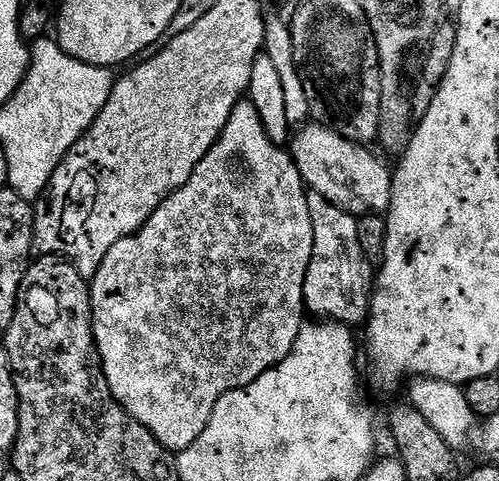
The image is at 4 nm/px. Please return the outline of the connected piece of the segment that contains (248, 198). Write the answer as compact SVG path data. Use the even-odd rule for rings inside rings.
M241 102L233 109L213 149L209 149L201 165L193 169L187 184L169 195L151 214L151 220L135 235L125 237L116 247L109 249L109 253L105 253L105 261L101 261L97 273L90 279L93 333L109 389L125 413L145 425L145 429L149 429L149 433L153 433L153 437L157 437L157 441L161 441L168 451L178 453L193 445L193 441L205 433L209 417L213 417L213 409L225 393L253 385L261 373L273 369L293 349L305 322L303 290L309 261L313 257L313 221L309 217L307 193L308 188L291 159L290 150L272 141L269 133L265 133L265 125L261 125L261 117L257 117L257 109L251 102Z

